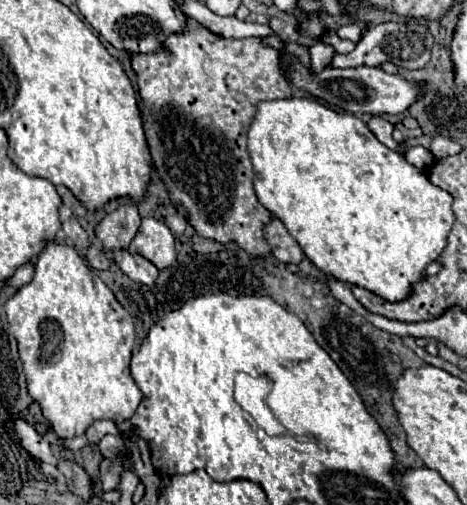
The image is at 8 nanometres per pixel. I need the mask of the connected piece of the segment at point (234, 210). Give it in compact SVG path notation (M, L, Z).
M189 20L185 32L171 34L157 54L135 54L133 70L141 96L145 136L153 164L167 186L169 198L181 216L203 238L229 244L235 242L251 258L265 258L271 246L265 242L263 228L271 222L271 212L257 200L253 190L253 166L247 154L247 130L255 116L257 102L289 98L291 88L279 72L277 50L263 46L259 38L231 40L209 32L197 20Z

